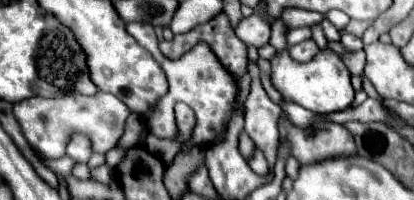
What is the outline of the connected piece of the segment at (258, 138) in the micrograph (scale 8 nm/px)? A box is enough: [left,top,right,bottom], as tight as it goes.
[244,63,282,170]

